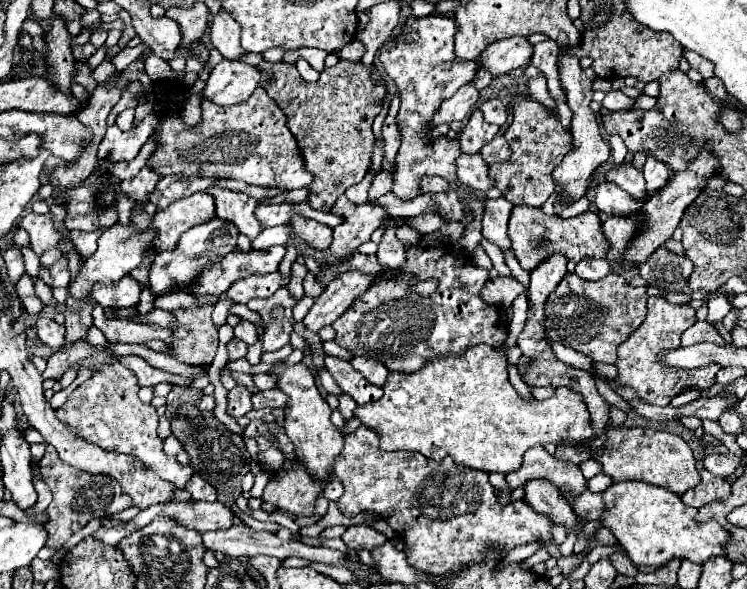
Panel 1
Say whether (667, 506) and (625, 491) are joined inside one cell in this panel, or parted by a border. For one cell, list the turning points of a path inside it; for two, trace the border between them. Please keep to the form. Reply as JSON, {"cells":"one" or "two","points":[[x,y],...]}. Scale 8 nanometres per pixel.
{"cells":"one","points":[[647,506]]}

